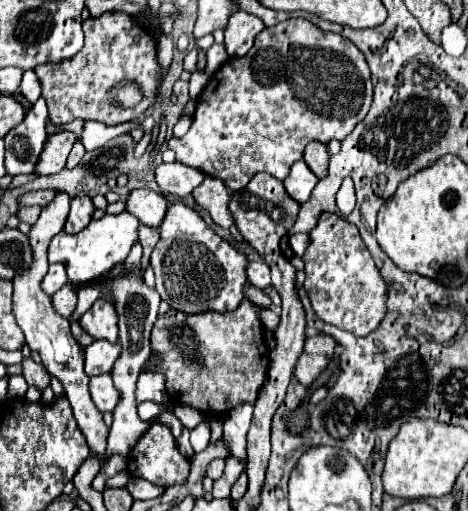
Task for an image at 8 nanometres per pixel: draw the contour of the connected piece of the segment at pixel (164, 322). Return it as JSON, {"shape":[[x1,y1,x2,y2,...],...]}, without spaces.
{"shape":[[242,300,240,306,232,312,202,312,202,314,186,314,180,310,170,308,166,314,158,316,152,336,150,336,150,348,152,356,158,356,160,362,154,364,148,360,142,368,142,372,160,372,166,378,166,396,172,404,186,404,190,408,200,410,202,414,214,414,214,416,226,416,234,406,240,402,254,404,260,384,264,384,264,376,268,370,268,356,270,350,264,344,264,328,260,320,262,306]]}

